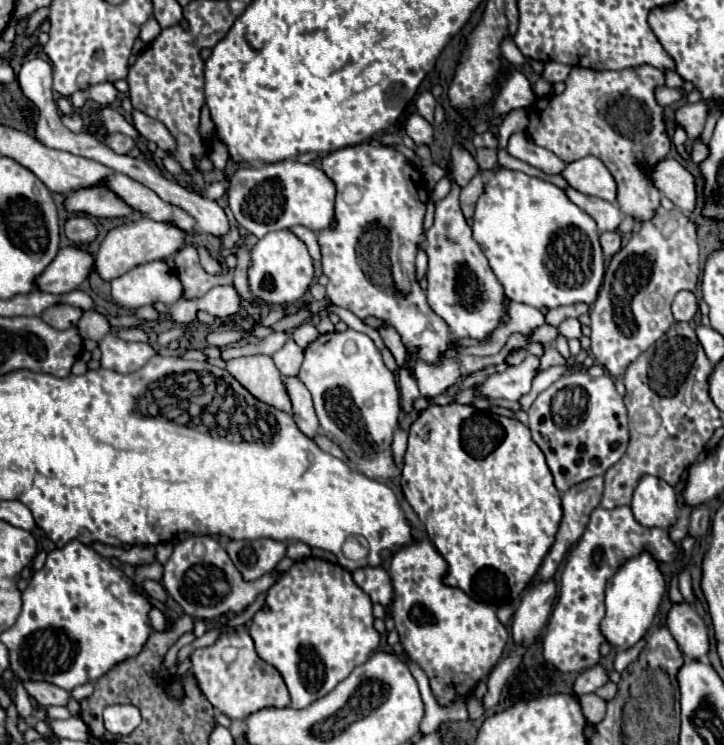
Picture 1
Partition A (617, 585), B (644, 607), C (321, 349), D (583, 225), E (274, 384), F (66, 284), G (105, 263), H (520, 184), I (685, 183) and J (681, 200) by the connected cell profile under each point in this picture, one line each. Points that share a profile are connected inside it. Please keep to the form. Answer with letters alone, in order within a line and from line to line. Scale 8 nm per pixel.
A B
C
D H
E
F
G
I J

